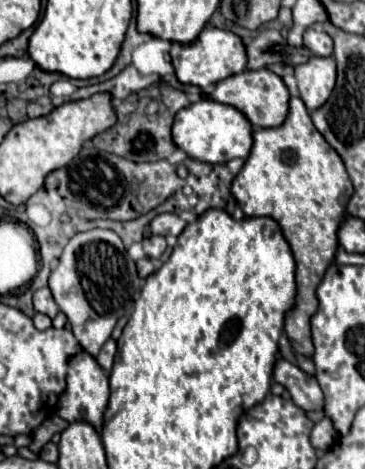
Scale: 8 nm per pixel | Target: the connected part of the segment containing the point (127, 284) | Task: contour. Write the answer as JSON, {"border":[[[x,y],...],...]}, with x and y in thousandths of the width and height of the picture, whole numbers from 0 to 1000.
{"border":[[[310,490],[211,495],[162,550],[162,567],[134,584],[134,614],[162,661],[184,674],[222,742],[266,763],[288,725],[299,725],[310,695],[332,674],[364,661],[370,631],[386,618],[370,559],[348,542],[332,507]]]}

